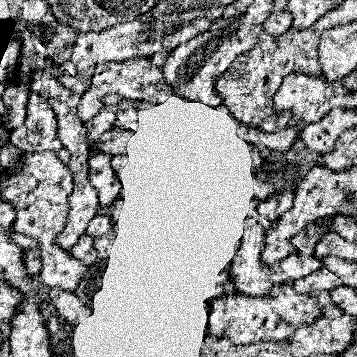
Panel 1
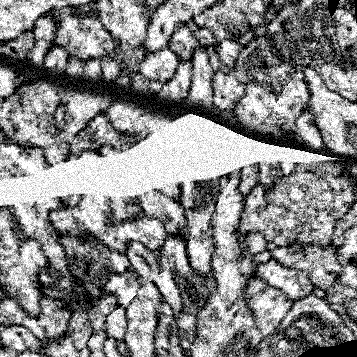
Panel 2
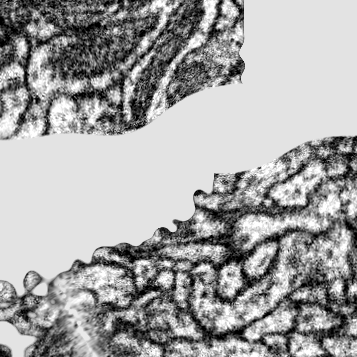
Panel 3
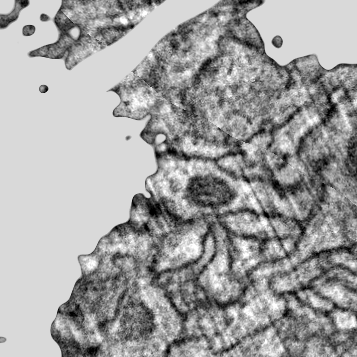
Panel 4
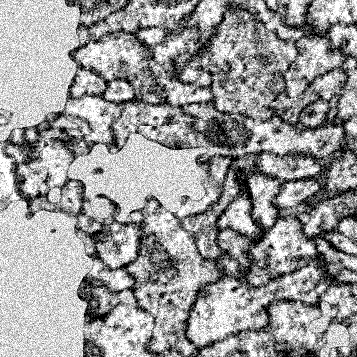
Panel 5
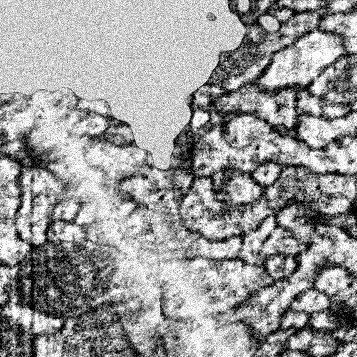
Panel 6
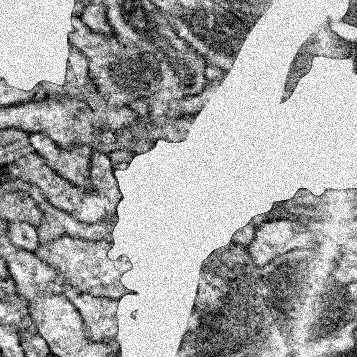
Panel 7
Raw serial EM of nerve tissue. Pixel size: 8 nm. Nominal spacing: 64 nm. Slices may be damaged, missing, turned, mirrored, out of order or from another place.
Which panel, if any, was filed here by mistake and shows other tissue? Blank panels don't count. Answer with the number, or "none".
none

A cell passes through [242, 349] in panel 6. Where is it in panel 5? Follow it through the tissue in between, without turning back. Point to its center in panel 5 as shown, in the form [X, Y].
[293, 328]

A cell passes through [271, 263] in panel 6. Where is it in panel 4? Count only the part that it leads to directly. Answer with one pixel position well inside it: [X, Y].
[304, 294]

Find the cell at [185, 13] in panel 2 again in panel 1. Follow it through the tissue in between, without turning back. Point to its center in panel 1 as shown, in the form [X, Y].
[40, 132]

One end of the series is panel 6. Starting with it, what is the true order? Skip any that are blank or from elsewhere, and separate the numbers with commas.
6, 7, 3, 1, 4, 5, 2

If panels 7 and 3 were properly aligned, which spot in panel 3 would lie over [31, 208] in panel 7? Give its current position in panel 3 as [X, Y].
[289, 320]

